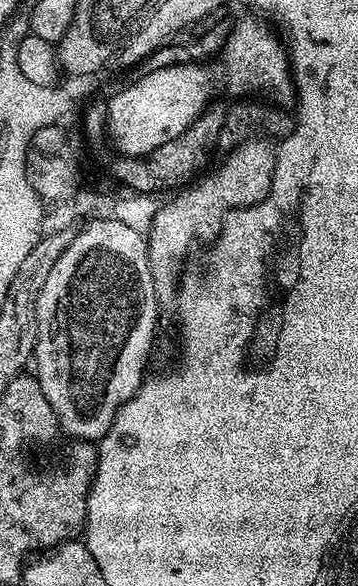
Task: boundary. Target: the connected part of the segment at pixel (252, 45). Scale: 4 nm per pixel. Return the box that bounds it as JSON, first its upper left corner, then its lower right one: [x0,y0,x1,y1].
[221,22,295,108]

